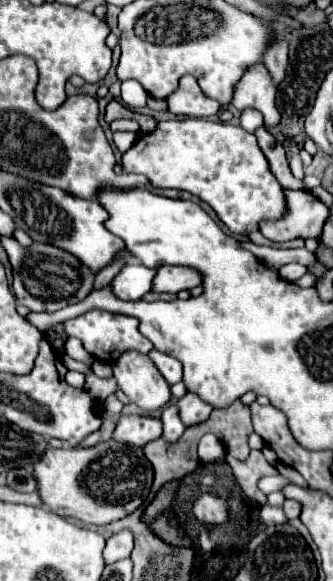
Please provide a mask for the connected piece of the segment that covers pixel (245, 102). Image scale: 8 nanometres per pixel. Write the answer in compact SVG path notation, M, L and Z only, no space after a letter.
M254 65L236 85L232 105L240 111L256 109L264 115L264 127L276 127L280 113L276 109L276 87L264 65Z

